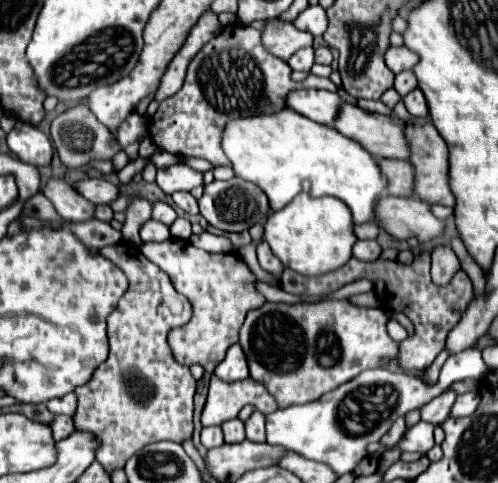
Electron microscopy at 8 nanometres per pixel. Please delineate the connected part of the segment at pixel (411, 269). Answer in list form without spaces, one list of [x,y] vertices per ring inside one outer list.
[[[427,250],[417,252],[417,256],[411,264],[401,264],[399,260],[381,260],[381,258],[377,258],[375,262],[361,262],[361,260],[351,258],[345,266],[341,266],[329,274],[317,276],[317,278],[301,276],[301,274],[293,272],[291,268],[285,268],[281,274],[281,288],[285,292],[297,294],[297,296],[301,296],[301,294],[321,296],[321,294],[335,292],[337,288],[341,288],[349,282],[361,280],[361,278],[371,280],[375,294],[379,298],[379,306],[385,308],[387,312],[405,314],[415,326],[413,337],[399,343],[398,360],[400,366],[405,370],[424,370],[434,362],[445,348],[447,332],[451,332],[453,324],[461,320],[467,304],[473,298],[473,286],[471,286],[469,276],[465,274],[465,270],[459,270],[451,278],[451,284],[445,284],[443,288],[439,288],[437,284],[433,284],[431,276],[429,276],[429,266],[431,266],[431,254]]]

